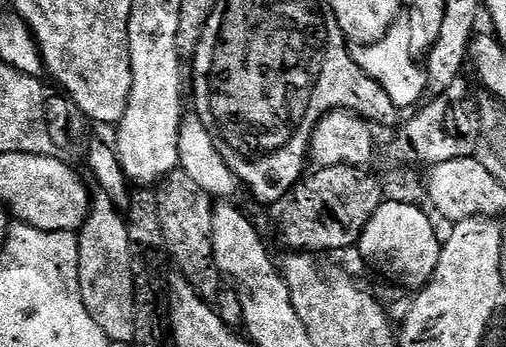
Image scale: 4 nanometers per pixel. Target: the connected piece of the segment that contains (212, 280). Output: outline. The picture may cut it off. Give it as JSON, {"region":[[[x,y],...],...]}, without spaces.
{"region":[[[180,169],[161,180],[157,191],[159,222],[163,224],[165,249],[171,263],[206,301],[216,300],[223,290],[223,276],[213,265],[213,208],[214,196],[207,194],[192,177]]]}

